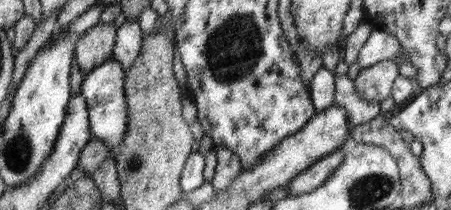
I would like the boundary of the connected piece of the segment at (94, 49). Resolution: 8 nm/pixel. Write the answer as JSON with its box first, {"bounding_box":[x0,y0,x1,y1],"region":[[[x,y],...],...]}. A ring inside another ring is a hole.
{"bounding_box":[75,23,117,73],"region":[[[98,23],[80,36],[75,44],[75,62],[82,73],[94,71],[114,58],[117,36],[114,23]]]}

